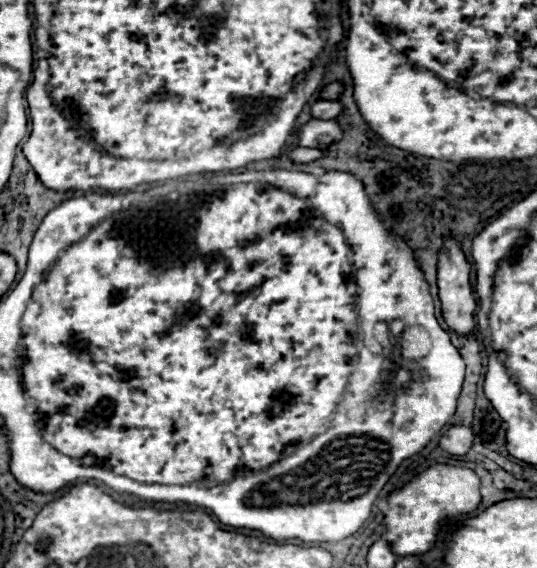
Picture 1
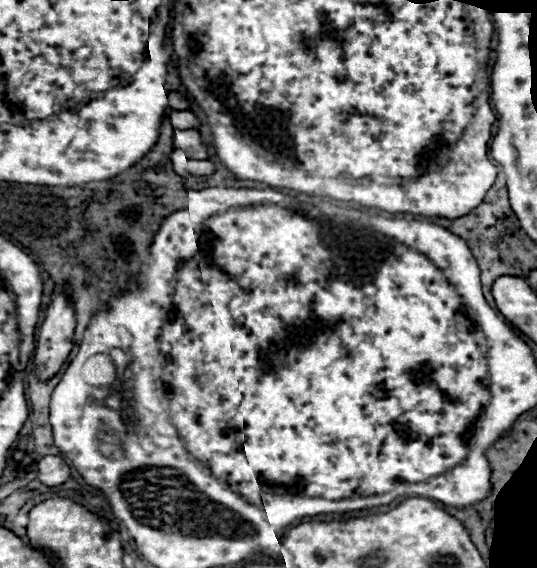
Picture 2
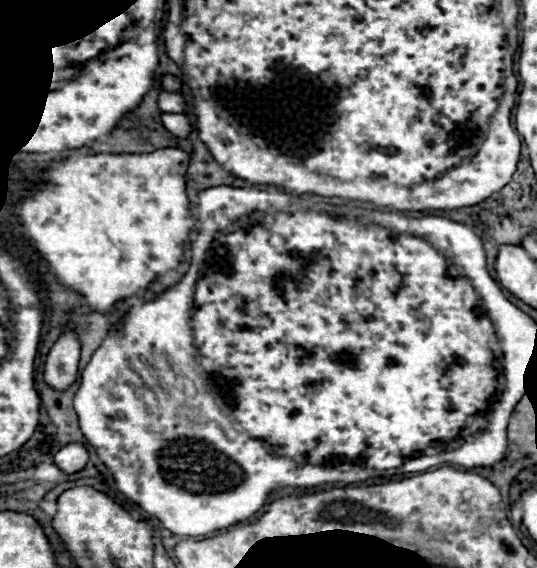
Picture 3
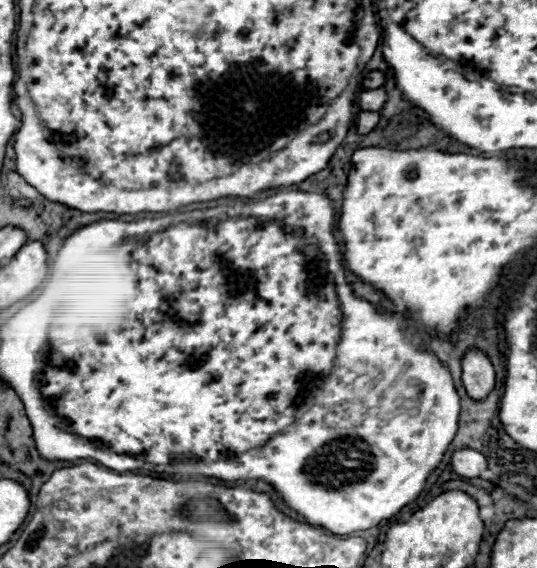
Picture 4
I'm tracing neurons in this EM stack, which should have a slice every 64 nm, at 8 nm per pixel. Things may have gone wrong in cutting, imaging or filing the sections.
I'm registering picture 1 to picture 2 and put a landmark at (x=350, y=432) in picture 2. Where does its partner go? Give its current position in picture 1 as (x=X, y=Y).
(x=157, y=414)

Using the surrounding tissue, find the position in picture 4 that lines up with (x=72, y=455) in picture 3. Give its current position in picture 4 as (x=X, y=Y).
(x=464, y=455)

